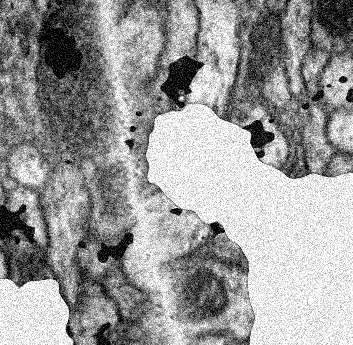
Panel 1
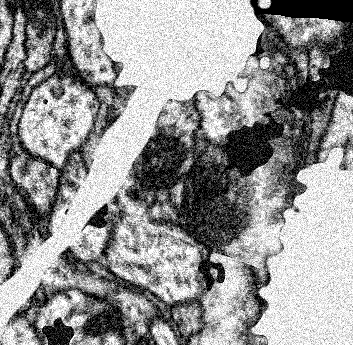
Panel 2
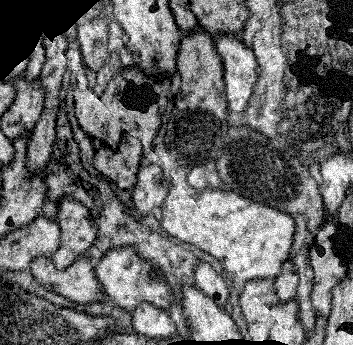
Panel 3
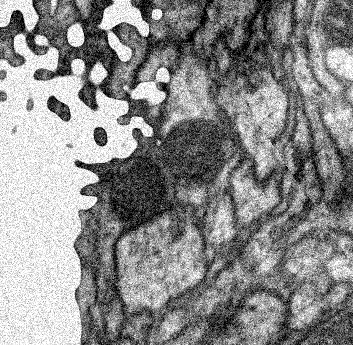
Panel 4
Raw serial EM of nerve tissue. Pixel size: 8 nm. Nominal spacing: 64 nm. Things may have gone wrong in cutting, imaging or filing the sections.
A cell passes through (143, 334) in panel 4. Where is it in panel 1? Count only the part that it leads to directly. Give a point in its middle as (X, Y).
(118, 287)

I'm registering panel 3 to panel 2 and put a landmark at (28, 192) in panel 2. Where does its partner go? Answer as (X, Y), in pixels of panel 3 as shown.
(113, 181)

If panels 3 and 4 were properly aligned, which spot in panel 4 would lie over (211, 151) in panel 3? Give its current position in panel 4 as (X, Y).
(179, 166)

